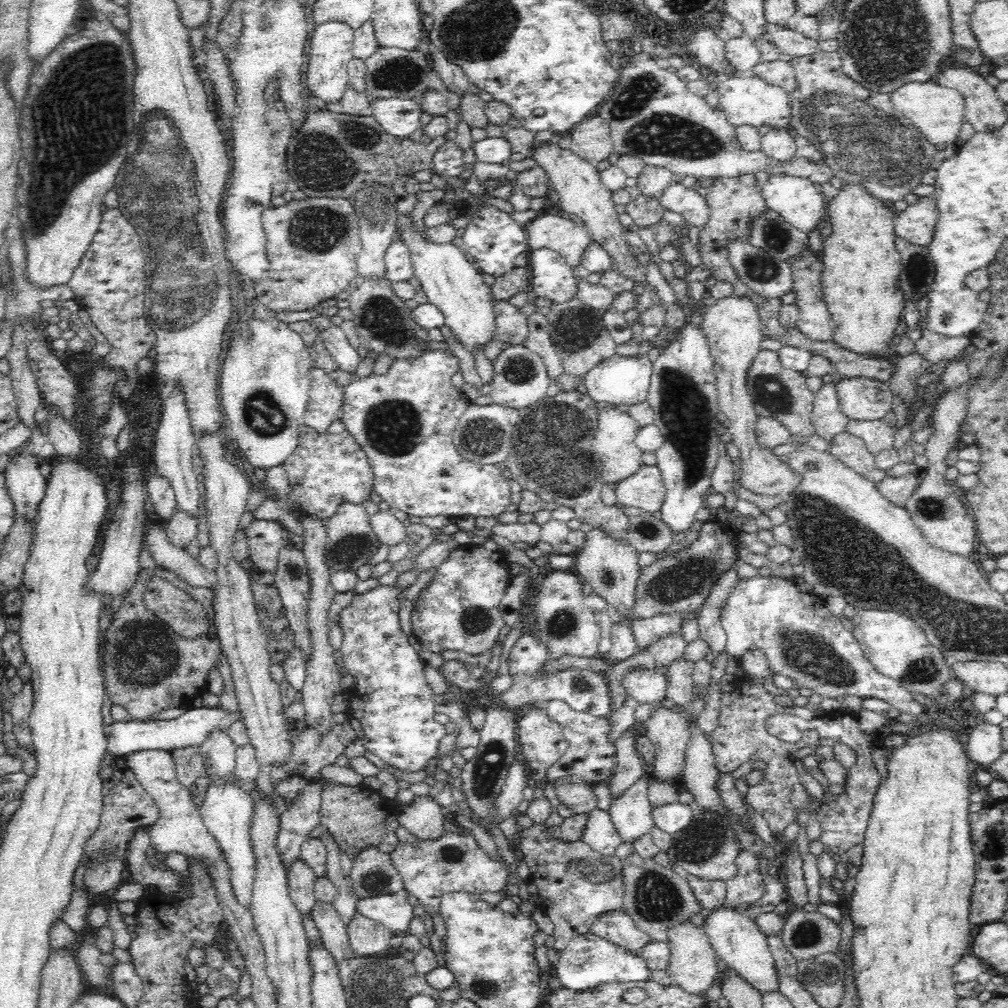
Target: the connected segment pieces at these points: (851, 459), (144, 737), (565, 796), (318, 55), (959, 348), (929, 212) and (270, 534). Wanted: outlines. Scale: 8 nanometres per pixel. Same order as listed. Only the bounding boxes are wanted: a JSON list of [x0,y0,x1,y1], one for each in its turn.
[[828,431,888,486],[105,708,240,756],[556,783,597,815],[306,22,354,103],[915,328,970,366],[895,196,940,247],[246,518,290,573]]

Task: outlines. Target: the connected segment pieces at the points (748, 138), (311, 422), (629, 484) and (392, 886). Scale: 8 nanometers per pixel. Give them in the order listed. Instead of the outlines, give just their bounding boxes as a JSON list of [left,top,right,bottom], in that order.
[[716,75,792,152],[304,367,344,433],[616,465,665,512],[350,846,405,900]]

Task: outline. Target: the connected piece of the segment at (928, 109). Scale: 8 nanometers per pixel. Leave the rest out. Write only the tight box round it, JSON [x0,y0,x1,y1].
[891,81,966,150]

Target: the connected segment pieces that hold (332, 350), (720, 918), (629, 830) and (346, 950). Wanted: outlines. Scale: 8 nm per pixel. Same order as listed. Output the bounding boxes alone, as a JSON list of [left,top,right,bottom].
[[317,325,361,373],[702,904,779,994],[609,775,655,843],[312,901,357,963]]

